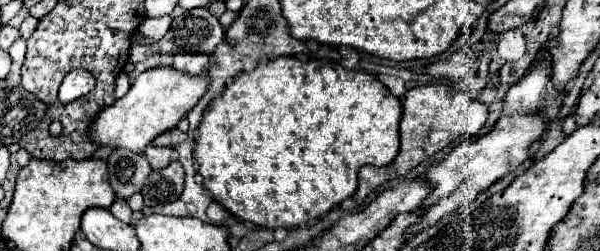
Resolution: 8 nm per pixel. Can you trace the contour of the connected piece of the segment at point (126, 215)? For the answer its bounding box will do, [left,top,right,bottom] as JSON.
[109,200,131,224]

